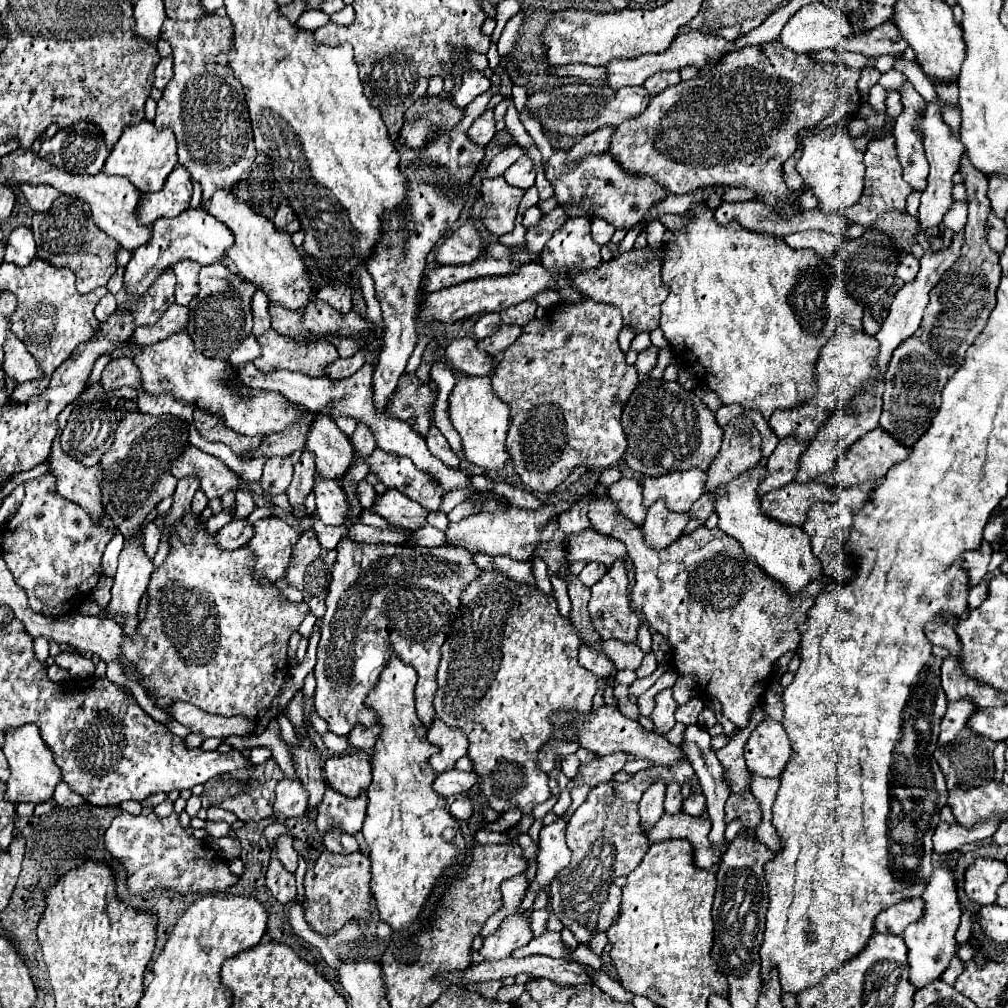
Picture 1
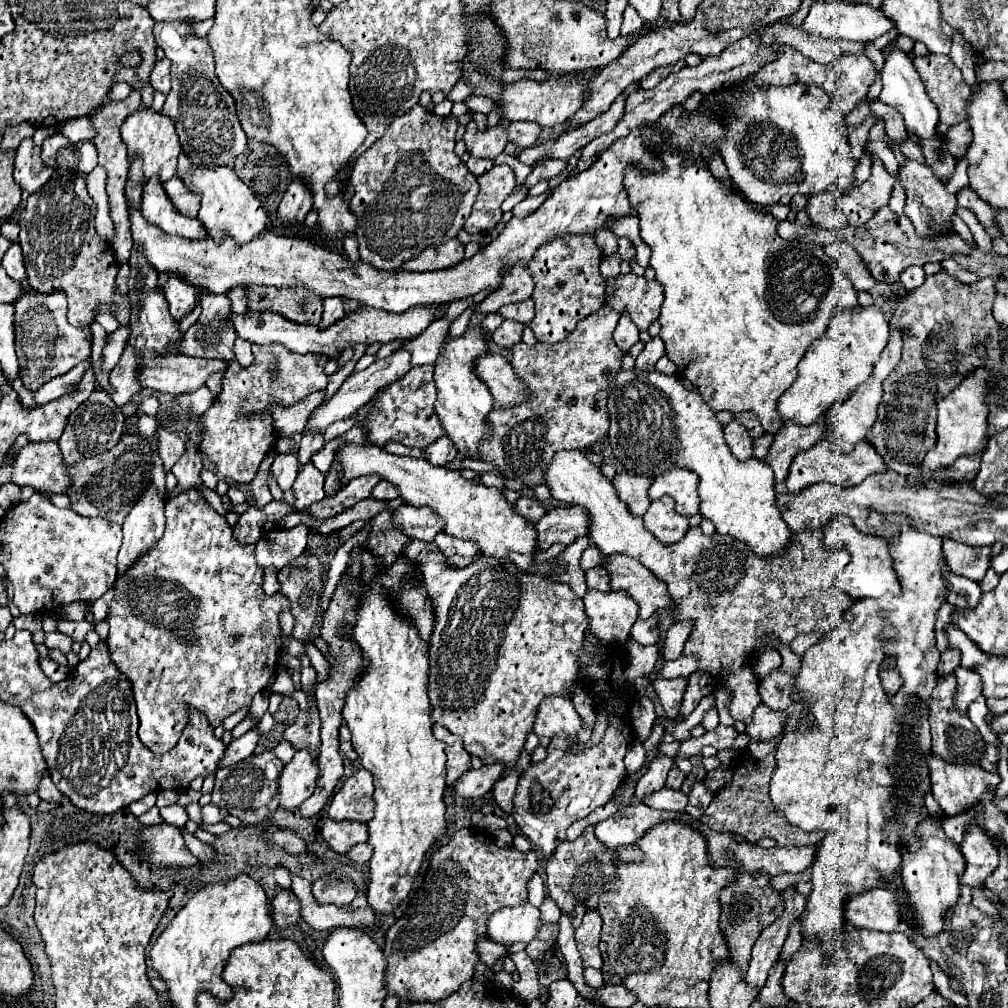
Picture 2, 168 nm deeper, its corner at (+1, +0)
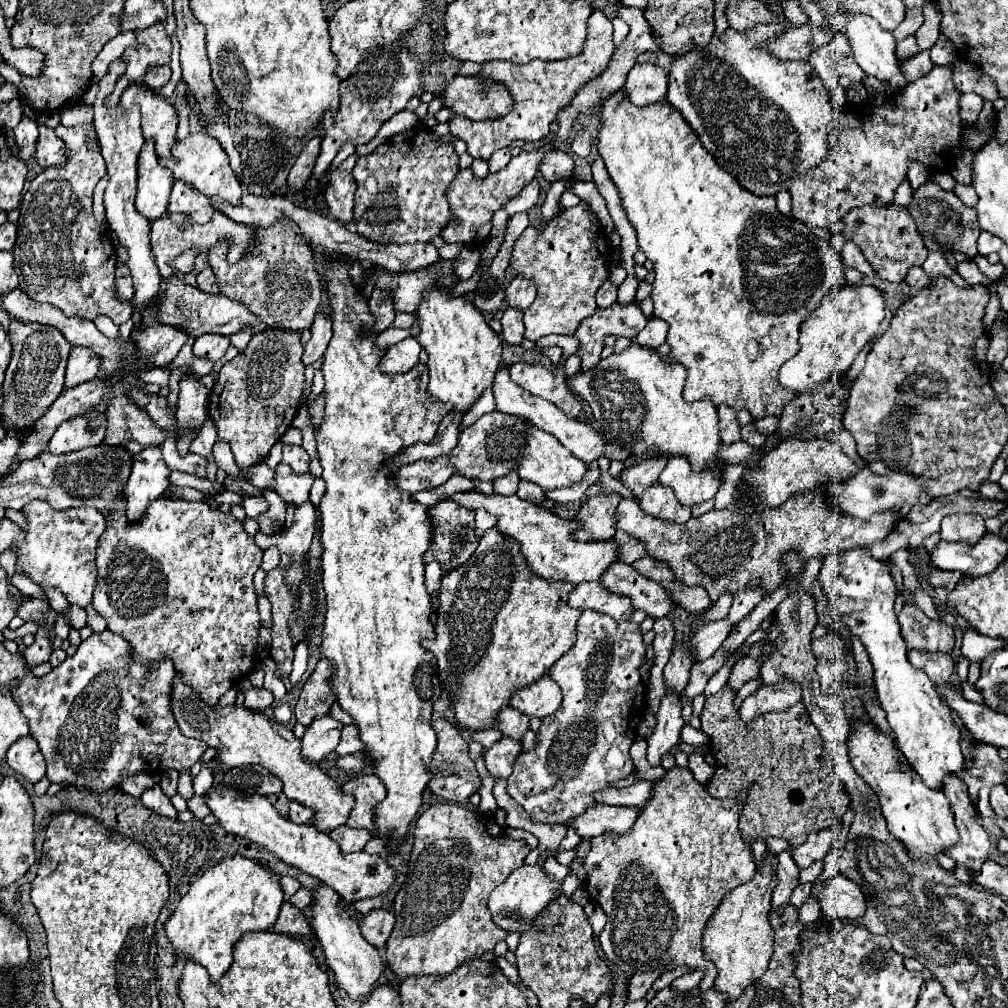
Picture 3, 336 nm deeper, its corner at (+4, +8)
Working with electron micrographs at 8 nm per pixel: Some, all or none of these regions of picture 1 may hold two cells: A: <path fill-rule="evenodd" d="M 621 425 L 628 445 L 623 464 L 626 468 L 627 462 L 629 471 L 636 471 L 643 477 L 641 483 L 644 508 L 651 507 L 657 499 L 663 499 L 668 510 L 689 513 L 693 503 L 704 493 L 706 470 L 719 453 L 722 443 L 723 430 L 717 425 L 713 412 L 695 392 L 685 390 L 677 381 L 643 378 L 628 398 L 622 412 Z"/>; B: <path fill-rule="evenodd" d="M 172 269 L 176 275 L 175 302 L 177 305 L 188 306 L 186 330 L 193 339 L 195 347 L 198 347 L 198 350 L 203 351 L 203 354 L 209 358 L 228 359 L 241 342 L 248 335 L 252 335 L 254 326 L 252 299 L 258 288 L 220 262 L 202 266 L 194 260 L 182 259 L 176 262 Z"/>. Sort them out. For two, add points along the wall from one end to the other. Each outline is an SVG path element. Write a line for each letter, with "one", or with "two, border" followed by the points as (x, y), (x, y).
A: two, border (705, 471), (699, 467), (689, 467), (668, 471), (661, 475), (643, 477)
B: two, border (202, 266), (197, 273), (197, 291), (188, 305)

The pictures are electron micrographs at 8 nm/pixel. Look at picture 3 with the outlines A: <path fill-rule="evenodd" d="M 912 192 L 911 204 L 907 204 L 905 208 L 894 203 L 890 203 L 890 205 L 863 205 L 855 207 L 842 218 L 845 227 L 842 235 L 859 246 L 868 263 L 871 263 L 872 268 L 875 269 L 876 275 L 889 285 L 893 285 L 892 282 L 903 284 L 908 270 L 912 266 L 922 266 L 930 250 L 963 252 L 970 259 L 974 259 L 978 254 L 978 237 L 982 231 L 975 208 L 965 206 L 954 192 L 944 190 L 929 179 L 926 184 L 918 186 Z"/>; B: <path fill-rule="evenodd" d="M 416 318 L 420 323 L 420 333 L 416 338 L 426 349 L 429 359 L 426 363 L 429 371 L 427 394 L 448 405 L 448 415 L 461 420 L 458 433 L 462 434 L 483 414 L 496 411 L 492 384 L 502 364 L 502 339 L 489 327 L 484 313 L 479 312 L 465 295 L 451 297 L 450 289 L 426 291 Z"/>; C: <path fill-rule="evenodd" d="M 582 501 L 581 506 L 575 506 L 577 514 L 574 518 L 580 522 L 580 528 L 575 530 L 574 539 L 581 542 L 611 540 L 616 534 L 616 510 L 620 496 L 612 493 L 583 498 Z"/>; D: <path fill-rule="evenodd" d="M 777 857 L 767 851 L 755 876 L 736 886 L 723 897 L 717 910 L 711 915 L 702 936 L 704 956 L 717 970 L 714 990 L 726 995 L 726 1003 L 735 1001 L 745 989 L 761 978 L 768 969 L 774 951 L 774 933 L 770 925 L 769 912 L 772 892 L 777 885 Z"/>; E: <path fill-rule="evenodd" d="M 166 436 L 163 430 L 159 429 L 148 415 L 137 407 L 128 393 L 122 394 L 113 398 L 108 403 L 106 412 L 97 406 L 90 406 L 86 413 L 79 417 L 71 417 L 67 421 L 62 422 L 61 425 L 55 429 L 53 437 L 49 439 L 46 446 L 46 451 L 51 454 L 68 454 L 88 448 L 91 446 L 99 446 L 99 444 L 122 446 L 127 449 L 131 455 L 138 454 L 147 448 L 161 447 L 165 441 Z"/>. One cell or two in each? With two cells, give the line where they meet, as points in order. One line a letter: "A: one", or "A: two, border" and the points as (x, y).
A: two, border (904, 208), (913, 219), (923, 244), (929, 250)
B: two, border (491, 386), (481, 394), (460, 419)
C: one
D: one
E: two, border (106, 412), (106, 427), (104, 442)

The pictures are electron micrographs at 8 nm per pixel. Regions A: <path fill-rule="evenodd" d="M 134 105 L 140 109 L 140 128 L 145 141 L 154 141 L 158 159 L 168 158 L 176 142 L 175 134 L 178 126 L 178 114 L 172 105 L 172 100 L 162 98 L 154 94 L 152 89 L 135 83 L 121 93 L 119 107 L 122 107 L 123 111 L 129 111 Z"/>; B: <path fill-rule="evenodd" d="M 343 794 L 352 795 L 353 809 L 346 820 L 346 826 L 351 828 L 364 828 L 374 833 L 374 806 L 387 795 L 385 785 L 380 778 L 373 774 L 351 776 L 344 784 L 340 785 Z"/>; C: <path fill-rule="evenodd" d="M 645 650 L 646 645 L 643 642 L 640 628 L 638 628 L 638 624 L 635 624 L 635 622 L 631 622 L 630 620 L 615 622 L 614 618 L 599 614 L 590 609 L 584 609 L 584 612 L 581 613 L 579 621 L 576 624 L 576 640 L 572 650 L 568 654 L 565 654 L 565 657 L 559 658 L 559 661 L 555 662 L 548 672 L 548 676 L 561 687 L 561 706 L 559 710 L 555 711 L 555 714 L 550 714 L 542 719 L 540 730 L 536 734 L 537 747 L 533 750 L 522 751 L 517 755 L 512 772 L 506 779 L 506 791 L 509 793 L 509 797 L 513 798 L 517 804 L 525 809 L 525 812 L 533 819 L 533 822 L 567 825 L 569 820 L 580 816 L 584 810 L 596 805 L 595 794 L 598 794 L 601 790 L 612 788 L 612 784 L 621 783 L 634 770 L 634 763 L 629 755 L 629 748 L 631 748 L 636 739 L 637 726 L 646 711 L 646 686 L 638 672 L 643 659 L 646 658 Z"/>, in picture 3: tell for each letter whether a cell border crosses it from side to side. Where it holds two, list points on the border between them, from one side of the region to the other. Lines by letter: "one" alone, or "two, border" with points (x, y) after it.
A: one
B: one
C: one

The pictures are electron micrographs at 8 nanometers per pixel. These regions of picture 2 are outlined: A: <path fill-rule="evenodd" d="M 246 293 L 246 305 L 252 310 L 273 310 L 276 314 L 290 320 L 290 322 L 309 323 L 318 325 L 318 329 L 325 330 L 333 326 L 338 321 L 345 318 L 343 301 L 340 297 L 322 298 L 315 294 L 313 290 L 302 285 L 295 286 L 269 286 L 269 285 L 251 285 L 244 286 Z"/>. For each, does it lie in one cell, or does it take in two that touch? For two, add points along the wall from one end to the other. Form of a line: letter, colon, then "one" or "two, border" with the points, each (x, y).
A: two, border (324, 298), (320, 319), (317, 324)

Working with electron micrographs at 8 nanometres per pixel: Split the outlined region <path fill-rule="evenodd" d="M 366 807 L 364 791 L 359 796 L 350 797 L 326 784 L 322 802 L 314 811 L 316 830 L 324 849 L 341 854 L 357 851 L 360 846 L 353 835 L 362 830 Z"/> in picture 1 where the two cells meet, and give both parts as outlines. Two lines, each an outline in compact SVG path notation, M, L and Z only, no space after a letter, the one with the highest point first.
M326 784L322 802L314 811L316 830L320 835L331 828L339 828L342 832L354 835L362 830L366 807L367 795L364 791L359 796L350 797Z
M331 828L321 833L320 840L324 849L341 854L350 854L360 847L352 834L342 832L339 828Z

